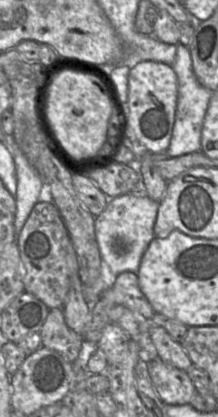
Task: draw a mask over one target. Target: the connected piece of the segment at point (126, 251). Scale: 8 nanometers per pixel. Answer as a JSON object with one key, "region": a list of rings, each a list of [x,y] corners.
{"region":[[[133,193],[109,198],[105,210],[95,217],[95,233],[101,258],[114,284],[117,276],[129,271],[137,274],[143,254],[156,237],[154,226],[159,203]]]}

